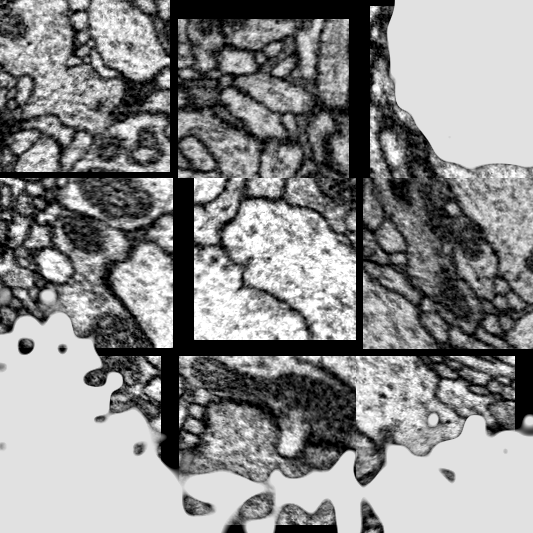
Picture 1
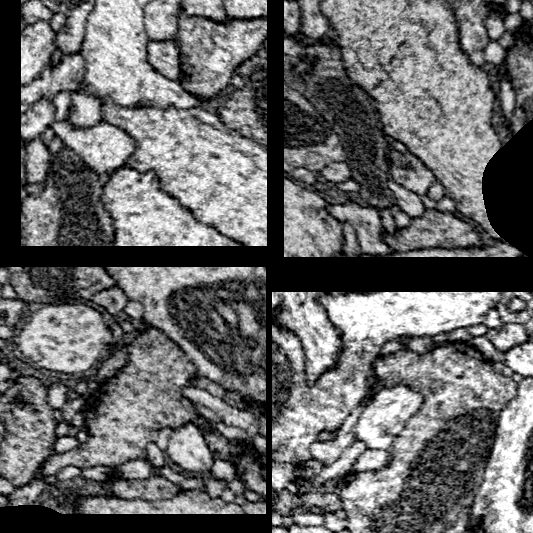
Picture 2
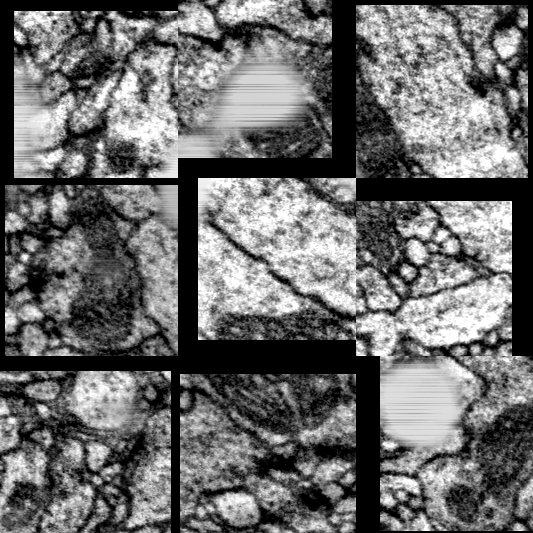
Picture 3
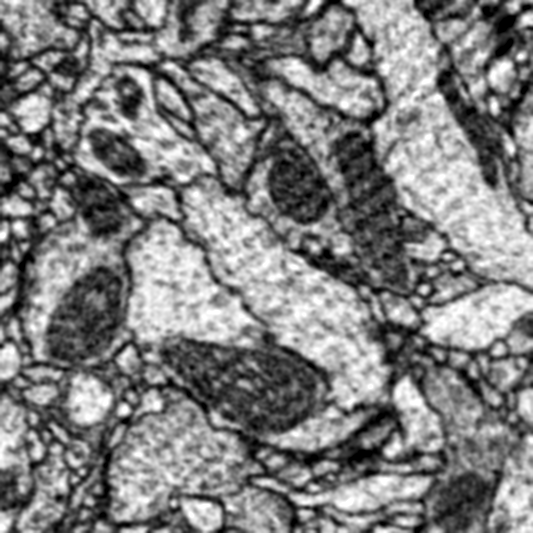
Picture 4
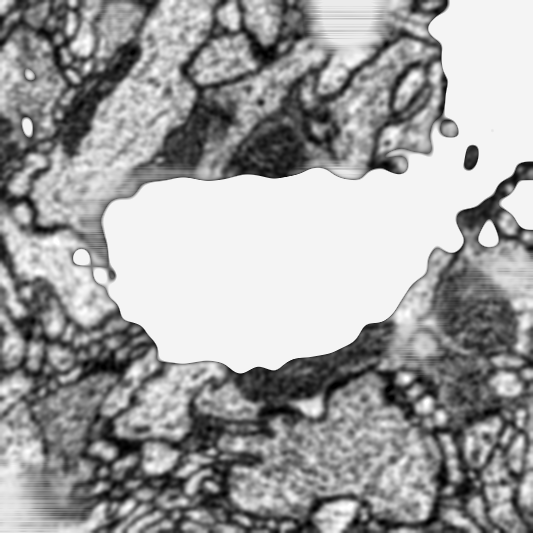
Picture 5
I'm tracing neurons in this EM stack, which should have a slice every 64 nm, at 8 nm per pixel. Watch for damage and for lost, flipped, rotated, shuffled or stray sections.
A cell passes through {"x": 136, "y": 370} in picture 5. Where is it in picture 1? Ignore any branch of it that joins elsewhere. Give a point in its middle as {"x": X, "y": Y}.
{"x": 453, "y": 392}

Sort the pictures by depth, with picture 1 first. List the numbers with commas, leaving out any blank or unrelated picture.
1, 5, 4, 3, 2

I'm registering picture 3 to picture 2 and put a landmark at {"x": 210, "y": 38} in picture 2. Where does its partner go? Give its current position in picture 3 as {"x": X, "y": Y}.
{"x": 199, "y": 52}

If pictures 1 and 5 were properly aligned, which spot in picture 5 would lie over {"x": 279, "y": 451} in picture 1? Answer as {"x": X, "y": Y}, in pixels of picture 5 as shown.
{"x": 322, "y": 413}

